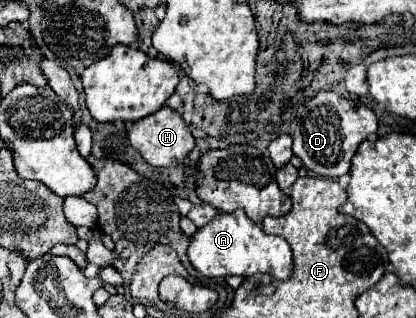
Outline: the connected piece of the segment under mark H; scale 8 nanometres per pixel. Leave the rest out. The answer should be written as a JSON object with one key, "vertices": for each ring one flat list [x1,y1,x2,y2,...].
{"vertices":[[162,107,154,115,134,121,132,127,128,129,128,141,144,157,144,161,150,163,152,167,180,165,186,159,186,155,194,149,194,137,190,133,190,127,170,107]]}

